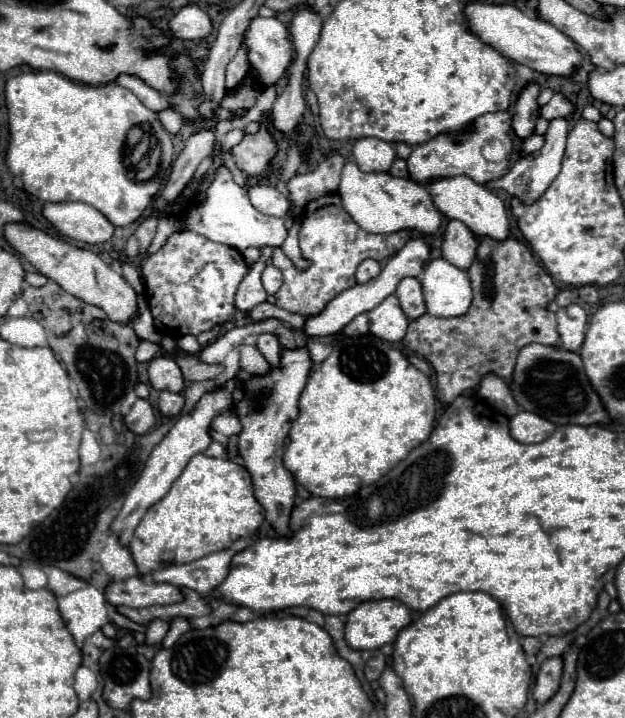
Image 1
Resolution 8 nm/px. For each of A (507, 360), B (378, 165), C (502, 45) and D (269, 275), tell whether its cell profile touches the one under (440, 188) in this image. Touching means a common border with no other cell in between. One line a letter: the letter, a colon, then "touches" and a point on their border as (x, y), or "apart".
A: touches (493, 237)
B: apart
C: apart
D: apart

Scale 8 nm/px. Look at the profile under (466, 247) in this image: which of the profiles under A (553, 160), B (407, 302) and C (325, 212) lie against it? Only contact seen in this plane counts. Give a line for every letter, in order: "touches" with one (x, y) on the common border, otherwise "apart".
A: apart
B: apart
C: apart

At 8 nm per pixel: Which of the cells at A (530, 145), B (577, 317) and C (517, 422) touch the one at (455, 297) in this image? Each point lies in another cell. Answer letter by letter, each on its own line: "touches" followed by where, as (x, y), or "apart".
A: apart
B: apart
C: apart

